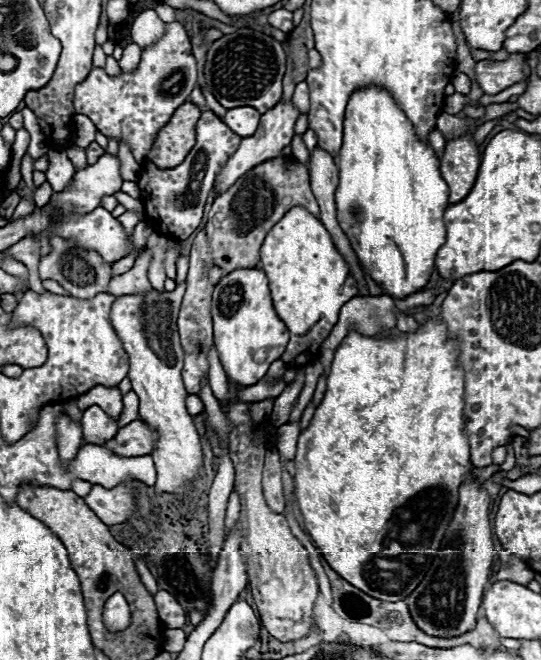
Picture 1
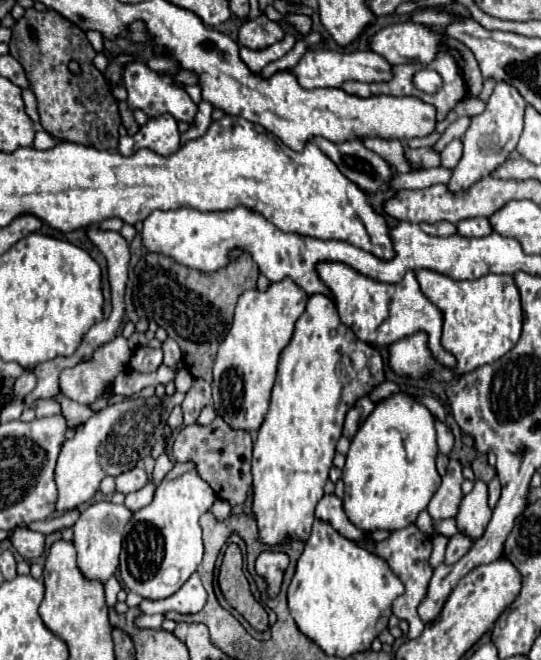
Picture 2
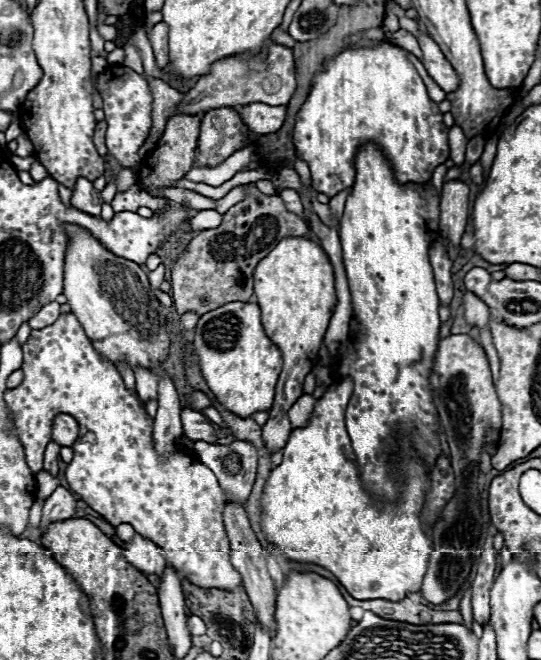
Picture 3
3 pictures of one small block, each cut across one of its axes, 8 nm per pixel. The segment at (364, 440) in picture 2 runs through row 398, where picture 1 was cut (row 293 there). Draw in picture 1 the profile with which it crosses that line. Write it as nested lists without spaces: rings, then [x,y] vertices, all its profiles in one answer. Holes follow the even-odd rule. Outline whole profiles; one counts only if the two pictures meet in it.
[[[376,86],[356,90],[350,96],[344,118],[344,144],[338,156],[340,184],[336,188],[338,222],[366,270],[366,274],[392,298],[406,298],[420,292],[434,270],[438,248],[446,240],[442,222],[448,208],[448,186],[444,184],[438,168],[438,156],[428,142],[420,142],[410,120],[400,112],[392,96]]]

